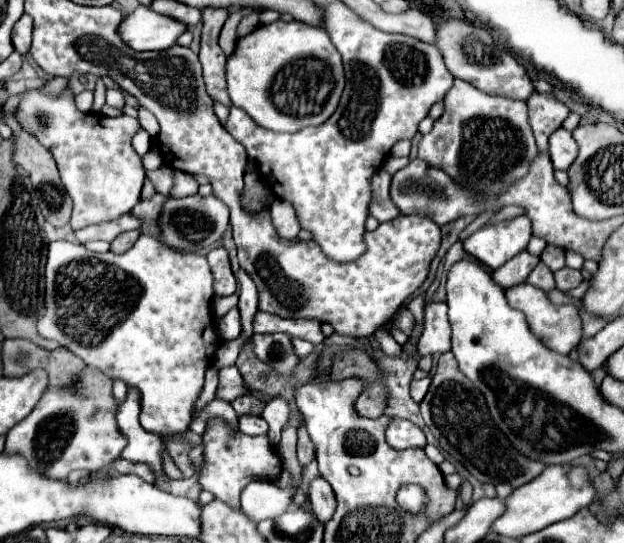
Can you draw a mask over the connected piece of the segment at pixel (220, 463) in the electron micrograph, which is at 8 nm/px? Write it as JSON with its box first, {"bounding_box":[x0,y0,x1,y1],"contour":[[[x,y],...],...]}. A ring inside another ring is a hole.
{"bounding_box":[200,421,282,507],"contour":[[[212,421],[208,431],[204,433],[204,465],[200,469],[200,485],[210,491],[216,499],[232,505],[232,507],[240,507],[240,493],[242,489],[250,483],[250,481],[274,481],[282,471],[282,461],[278,451],[270,445],[268,437],[250,437],[244,433],[238,435],[230,435],[230,431],[226,429],[226,425],[222,421]]]}

